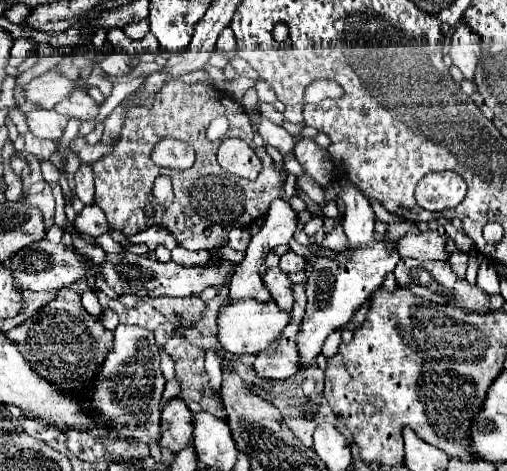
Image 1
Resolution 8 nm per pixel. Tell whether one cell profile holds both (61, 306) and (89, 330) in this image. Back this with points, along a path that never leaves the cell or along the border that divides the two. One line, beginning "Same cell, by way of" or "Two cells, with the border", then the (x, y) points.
Same cell, by way of (72, 308), (90, 326)

